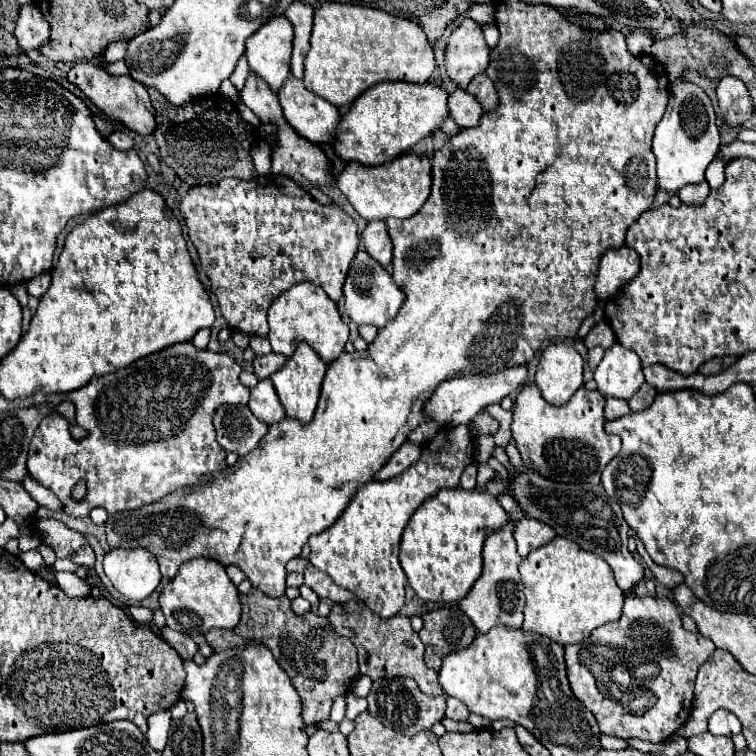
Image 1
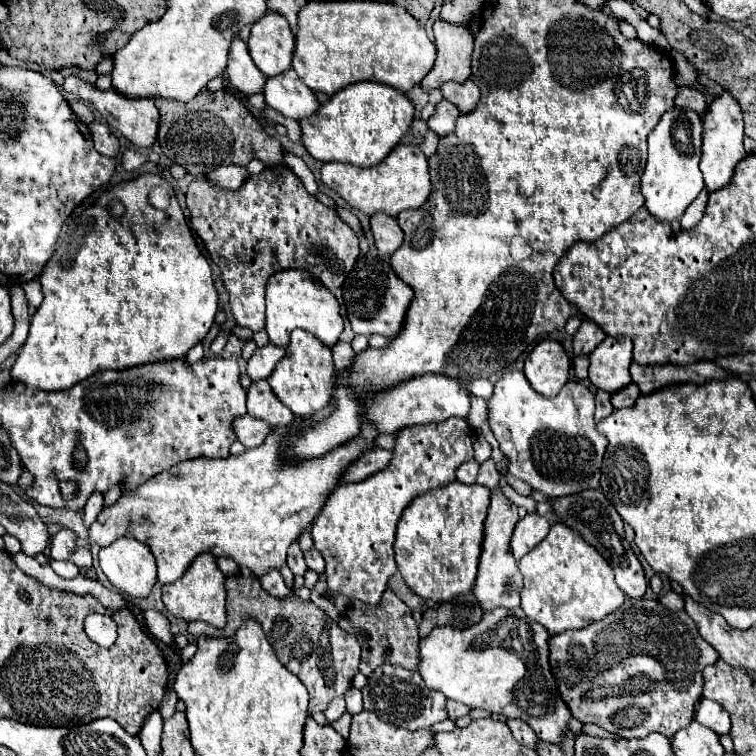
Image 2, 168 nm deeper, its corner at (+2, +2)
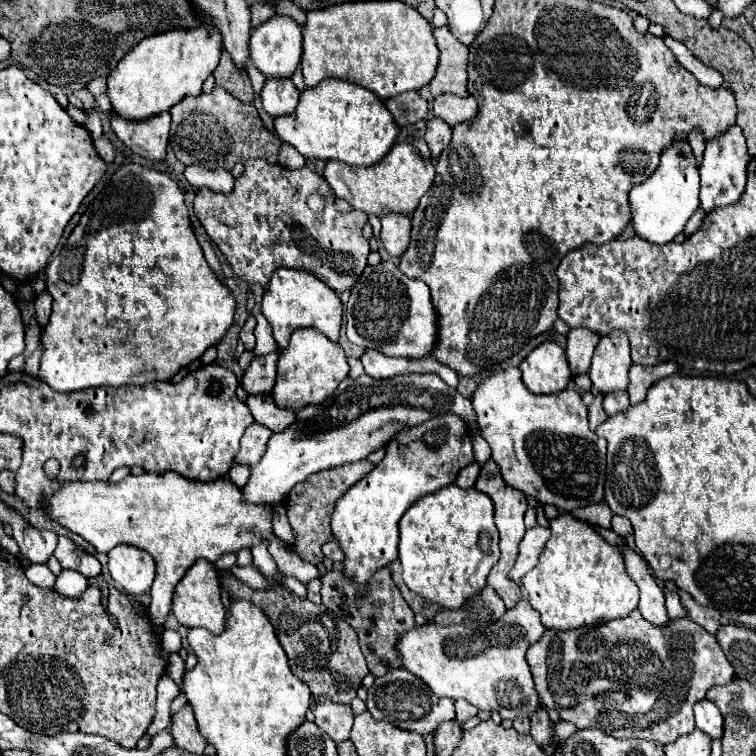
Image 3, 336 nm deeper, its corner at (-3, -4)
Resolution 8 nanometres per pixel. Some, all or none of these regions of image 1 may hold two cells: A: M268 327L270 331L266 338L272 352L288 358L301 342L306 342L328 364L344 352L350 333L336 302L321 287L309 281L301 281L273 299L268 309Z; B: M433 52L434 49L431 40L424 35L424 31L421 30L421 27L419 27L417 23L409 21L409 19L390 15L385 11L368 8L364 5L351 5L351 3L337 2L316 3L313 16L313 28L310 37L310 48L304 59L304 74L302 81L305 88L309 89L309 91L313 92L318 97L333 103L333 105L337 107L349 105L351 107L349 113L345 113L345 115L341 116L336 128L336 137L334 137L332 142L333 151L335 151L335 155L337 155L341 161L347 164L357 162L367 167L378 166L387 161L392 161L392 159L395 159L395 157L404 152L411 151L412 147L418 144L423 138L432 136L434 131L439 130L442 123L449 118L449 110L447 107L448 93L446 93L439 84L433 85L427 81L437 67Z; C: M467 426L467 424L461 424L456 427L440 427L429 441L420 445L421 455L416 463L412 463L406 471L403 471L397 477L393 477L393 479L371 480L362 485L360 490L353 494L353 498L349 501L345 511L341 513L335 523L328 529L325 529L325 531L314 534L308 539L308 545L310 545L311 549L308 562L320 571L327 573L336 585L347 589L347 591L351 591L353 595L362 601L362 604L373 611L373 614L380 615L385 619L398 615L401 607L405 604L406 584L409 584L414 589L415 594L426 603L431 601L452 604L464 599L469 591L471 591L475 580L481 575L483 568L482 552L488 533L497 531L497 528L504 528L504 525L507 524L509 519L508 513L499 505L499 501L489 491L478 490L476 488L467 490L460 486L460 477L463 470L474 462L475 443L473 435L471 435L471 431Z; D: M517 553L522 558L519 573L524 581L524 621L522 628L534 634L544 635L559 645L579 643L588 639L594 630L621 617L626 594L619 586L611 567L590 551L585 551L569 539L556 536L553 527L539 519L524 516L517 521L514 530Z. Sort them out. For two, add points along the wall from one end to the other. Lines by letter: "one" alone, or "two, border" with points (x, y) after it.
A: one
B: two, border (427, 82), (414, 83), (405, 80), (378, 82), (366, 88), (352, 101), (351, 105)
C: two, border (459, 486), (441, 488), (429, 496), (406, 522), (399, 539), (397, 558), (407, 583)
D: two, border (556, 536), (545, 544), (531, 550), (522, 558)

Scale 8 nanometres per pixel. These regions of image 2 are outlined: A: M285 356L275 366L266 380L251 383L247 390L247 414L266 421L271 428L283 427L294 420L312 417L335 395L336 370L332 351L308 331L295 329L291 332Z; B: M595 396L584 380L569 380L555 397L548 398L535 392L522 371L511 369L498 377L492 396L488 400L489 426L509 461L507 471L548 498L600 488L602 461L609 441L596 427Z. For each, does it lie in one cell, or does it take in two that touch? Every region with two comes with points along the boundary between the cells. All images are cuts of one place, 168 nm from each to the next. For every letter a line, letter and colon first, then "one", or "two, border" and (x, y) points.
A: two, border (266, 380), (272, 392), (296, 419)
B: one

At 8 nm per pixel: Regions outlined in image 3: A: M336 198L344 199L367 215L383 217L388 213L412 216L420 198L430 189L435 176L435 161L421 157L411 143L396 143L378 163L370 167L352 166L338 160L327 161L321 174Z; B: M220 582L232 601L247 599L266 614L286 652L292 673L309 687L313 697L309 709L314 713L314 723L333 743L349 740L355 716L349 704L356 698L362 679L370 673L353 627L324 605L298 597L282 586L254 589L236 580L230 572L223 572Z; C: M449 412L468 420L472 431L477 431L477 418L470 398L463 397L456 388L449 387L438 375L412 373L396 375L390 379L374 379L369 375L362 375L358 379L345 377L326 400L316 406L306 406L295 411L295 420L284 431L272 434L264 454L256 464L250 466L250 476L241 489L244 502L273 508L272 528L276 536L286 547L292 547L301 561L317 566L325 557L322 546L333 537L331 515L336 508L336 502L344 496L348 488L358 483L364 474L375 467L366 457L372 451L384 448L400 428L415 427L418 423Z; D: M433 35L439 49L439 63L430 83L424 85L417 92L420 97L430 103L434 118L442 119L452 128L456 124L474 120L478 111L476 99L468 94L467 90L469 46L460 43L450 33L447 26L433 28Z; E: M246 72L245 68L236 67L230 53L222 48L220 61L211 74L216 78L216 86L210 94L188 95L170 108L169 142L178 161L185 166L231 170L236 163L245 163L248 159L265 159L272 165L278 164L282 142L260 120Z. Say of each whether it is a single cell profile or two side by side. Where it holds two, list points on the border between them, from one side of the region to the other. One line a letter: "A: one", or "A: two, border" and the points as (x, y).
A: one
B: two, border (313, 697), (324, 695), (334, 701), (346, 702), (348, 704)
C: two, border (366, 459), (319, 470), (288, 492), (284, 508), (294, 537), (292, 546)
D: two, border (469, 94), (461, 97), (456, 94), (442, 93), (429, 102)
E: two, border (216, 86), (221, 86), (239, 100), (252, 102)

